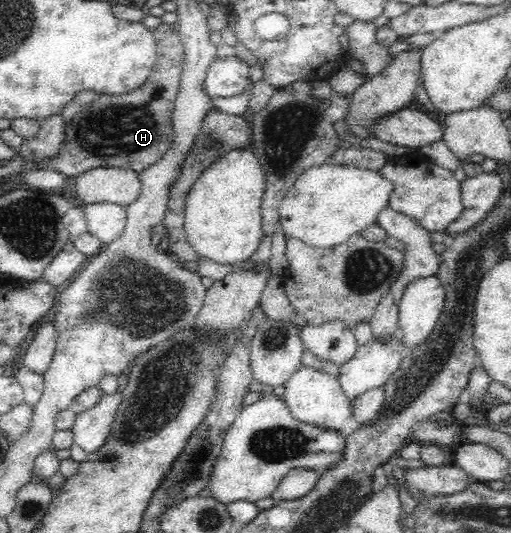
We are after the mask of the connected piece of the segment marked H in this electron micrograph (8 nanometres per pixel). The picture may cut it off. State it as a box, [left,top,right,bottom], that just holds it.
[37,25,186,177]

